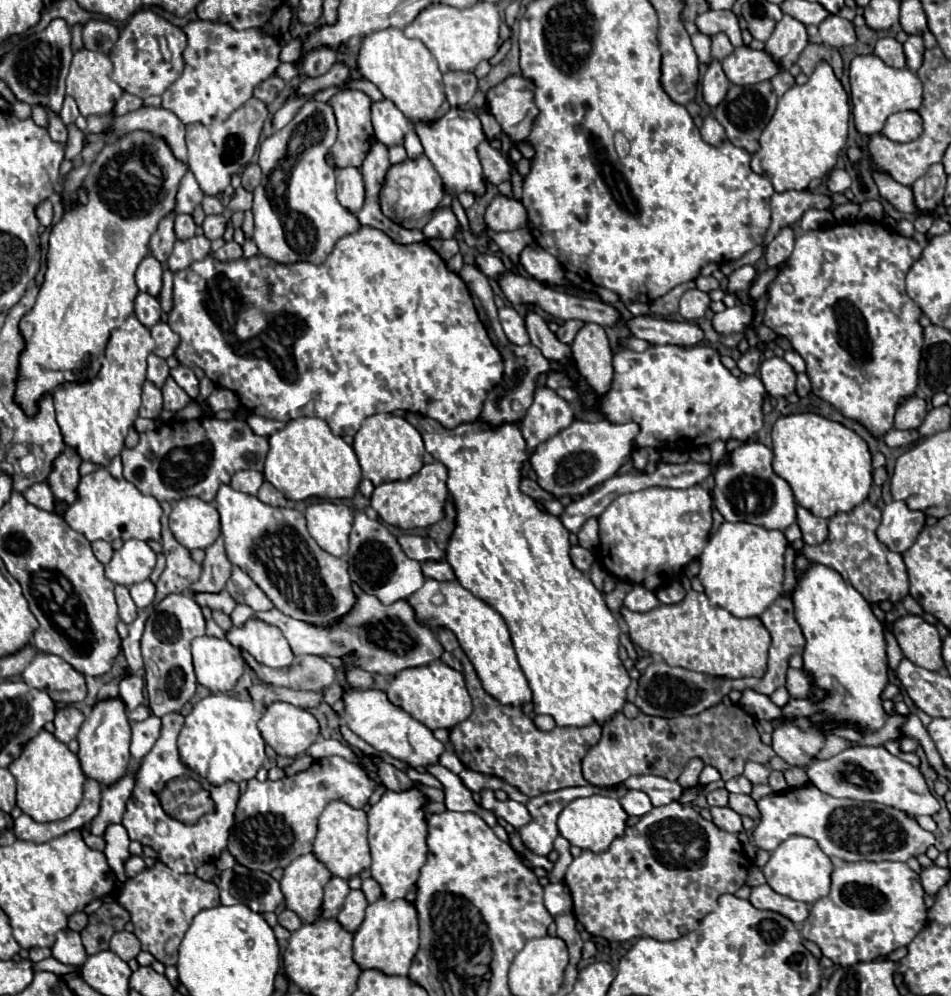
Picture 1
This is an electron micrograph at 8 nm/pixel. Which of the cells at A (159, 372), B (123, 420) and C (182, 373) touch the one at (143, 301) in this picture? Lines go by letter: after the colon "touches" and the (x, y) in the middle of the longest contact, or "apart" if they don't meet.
A: apart
B: touches (140, 322)
C: apart

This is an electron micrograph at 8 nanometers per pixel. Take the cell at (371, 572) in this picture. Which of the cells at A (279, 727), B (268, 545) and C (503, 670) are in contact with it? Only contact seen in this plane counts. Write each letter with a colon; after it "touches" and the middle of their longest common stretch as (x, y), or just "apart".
A: apart
B: touches (347, 570)
C: touches (417, 589)

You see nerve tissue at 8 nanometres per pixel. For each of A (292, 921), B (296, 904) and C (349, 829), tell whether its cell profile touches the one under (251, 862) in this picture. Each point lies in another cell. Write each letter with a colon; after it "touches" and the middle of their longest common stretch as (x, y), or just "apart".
A: apart
B: touches (296, 858)
C: touches (323, 810)

